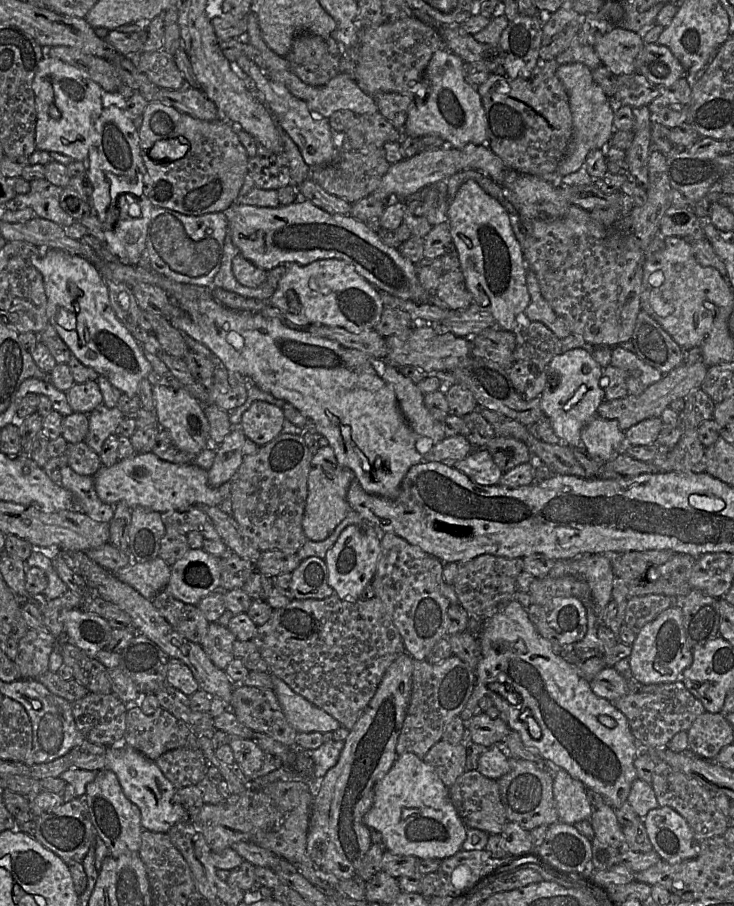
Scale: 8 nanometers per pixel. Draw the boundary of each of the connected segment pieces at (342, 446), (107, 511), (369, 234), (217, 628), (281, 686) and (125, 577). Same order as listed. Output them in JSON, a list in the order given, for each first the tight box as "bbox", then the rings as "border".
[{"bbox":[171,298,424,497],"border":[[[213,298],[199,301],[198,311],[171,317],[171,321],[184,335],[205,345],[218,365],[243,376],[260,390],[301,412],[313,423],[316,432],[327,439],[339,464],[350,468],[365,492],[395,497],[409,469],[424,461],[416,448],[418,437],[403,417],[395,392],[379,376],[384,361],[374,361],[358,350],[345,348],[336,341],[314,336],[305,330],[288,328],[279,320],[265,318],[259,313],[228,309]]]},{"bbox":[61,466,114,523],"border":[[[65,466],[61,469],[61,486],[71,493],[74,499],[73,510],[83,512],[97,522],[109,523],[113,518],[114,506],[99,498],[93,476],[77,474]]]},{"bbox":[223,197,429,300],"border":[[[302,197],[276,208],[234,202],[223,213],[240,254],[267,272],[284,263],[307,265],[322,259],[339,259],[351,264],[380,292],[405,300],[420,300],[429,294],[418,280],[415,264],[398,249],[386,245],[375,231],[350,214],[328,213]]]},{"bbox":[200,622,236,670],"border":[[[211,622],[209,623],[208,632],[200,645],[213,664],[224,670],[235,658],[233,652],[235,640],[236,637],[228,627],[217,622]]]},{"bbox":[271,674,341,733],"border":[[[271,674],[271,680],[286,720],[298,733],[333,732],[341,726],[334,717],[294,692],[277,676]]]},{"bbox":[114,556,171,600],"border":[[[159,556],[146,562],[131,562],[114,574],[143,597],[152,600],[166,588],[171,576],[171,567]]]}]

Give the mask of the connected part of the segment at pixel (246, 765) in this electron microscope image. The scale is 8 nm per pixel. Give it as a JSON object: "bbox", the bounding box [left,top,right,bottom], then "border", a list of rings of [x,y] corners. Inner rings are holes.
{"bbox":[229,735,265,780],"border":[[[229,735],[229,745],[233,751],[235,763],[249,780],[258,777],[265,752],[251,739]]]}

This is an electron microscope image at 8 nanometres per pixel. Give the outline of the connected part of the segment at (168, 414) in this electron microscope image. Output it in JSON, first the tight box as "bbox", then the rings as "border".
{"bbox":[152,386,210,455],"border":[[[166,386],[152,387],[154,412],[158,426],[169,432],[179,450],[198,455],[210,442],[210,426],[204,413],[203,404],[185,389],[172,389]]]}

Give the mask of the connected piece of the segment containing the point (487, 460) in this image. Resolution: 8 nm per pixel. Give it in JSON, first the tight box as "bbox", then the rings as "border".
{"bbox":[452,448,503,486],"border":[[[486,448],[473,449],[466,458],[452,465],[480,486],[498,485],[503,474]]]}

